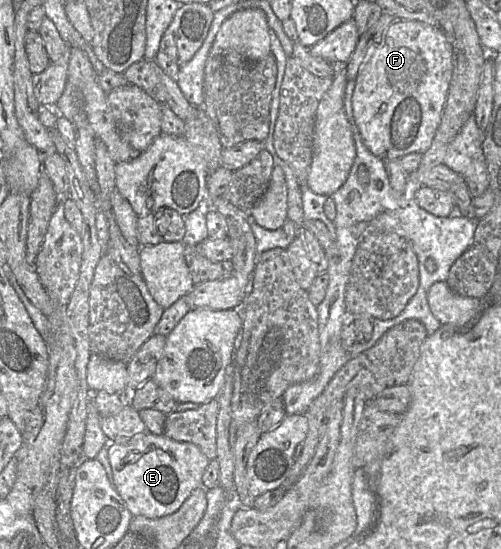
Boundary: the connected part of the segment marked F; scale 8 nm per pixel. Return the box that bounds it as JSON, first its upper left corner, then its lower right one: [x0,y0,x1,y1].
[353,21,452,161]

